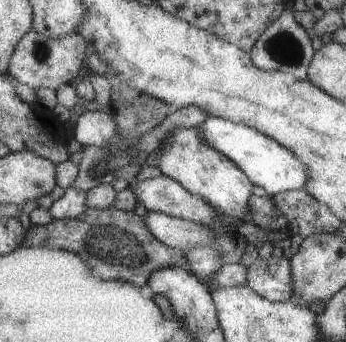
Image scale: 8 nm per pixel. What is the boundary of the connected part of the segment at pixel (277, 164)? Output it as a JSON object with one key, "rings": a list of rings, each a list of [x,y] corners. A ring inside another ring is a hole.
{"rings":[[[210,116],[199,125],[198,129],[207,144],[226,154],[226,157],[234,161],[240,169],[245,170],[245,174],[254,185],[264,187],[268,195],[273,196],[278,192],[299,190],[300,187],[304,187],[308,179],[306,165],[300,163],[300,159],[292,151],[288,151],[274,139],[262,135],[258,128],[248,127],[242,122],[226,121],[226,118]]]}

